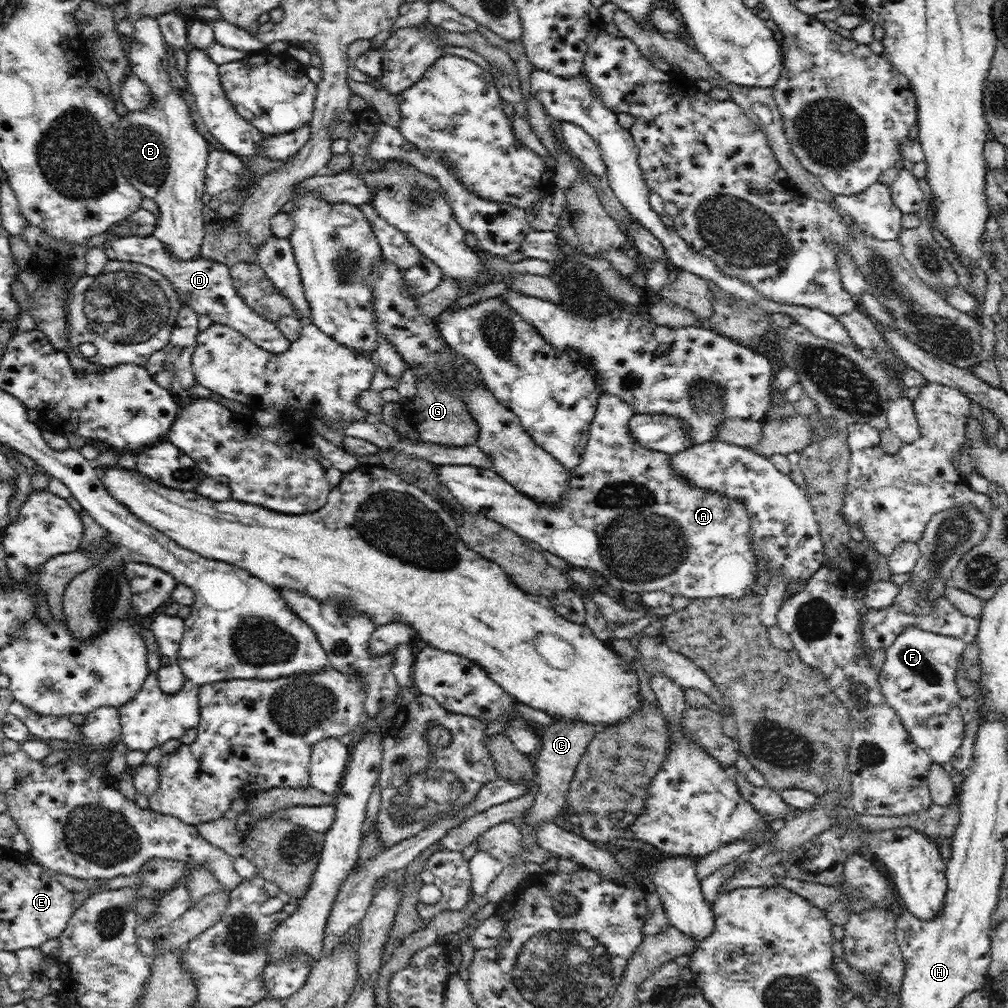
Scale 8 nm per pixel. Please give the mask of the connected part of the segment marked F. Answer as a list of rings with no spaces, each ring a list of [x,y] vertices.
[[[914,625],[906,627],[896,641],[886,650],[886,659],[879,672],[880,690],[884,700],[898,714],[911,741],[923,748],[933,762],[943,765],[956,755],[965,737],[965,722],[961,716],[961,696],[956,682],[956,664],[965,650],[965,643],[955,636],[926,632]]]

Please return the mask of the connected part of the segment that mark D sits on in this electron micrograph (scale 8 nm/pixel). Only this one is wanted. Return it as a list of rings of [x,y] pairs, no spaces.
[[[112,235],[104,244],[103,249],[109,259],[142,263],[161,272],[173,284],[177,294],[183,296],[183,302],[190,306],[198,316],[208,316],[216,324],[227,324],[230,328],[247,336],[256,346],[280,354],[286,352],[291,342],[277,327],[277,324],[262,318],[250,308],[236,292],[231,269],[225,264],[202,257],[200,254],[192,260],[178,260],[168,247],[152,236],[121,236]]]

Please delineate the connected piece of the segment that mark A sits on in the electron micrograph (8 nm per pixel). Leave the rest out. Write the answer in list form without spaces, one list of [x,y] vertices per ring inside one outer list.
[[[601,390],[599,395],[596,413],[592,419],[592,425],[589,431],[589,440],[587,447],[584,448],[582,460],[576,468],[568,469],[568,488],[566,488],[565,496],[560,503],[556,505],[544,505],[536,501],[532,501],[530,497],[524,496],[515,486],[506,482],[492,467],[484,468],[482,466],[474,465],[435,465],[436,478],[450,491],[452,495],[458,499],[458,503],[472,514],[484,515],[487,519],[494,520],[511,528],[517,532],[523,539],[532,540],[534,544],[540,546],[543,550],[548,550],[552,554],[556,554],[568,562],[569,566],[573,568],[592,568],[596,572],[600,572],[606,578],[608,584],[620,590],[628,592],[650,592],[653,590],[662,590],[674,594],[681,594],[686,598],[703,599],[712,597],[731,597],[736,600],[746,596],[752,592],[751,588],[754,586],[756,577],[759,571],[759,564],[757,563],[754,551],[751,545],[751,526],[750,516],[744,507],[744,502],[736,501],[736,499],[728,499],[726,495],[720,495],[720,492],[712,492],[699,488],[699,486],[692,486],[687,483],[687,480],[679,477],[675,470],[671,468],[671,455],[667,452],[660,452],[652,450],[640,445],[632,433],[630,433],[630,422],[632,415],[635,413],[632,406],[620,399],[616,395],[606,393]]]

